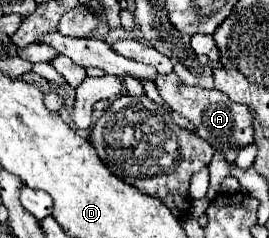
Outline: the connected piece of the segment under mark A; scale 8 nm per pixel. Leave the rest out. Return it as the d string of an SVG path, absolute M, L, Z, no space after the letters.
M175 73L157 75L155 87L173 111L195 123L197 135L207 139L209 143L239 143L241 147L247 147L253 141L253 115L249 107L231 101L223 91L183 85Z

